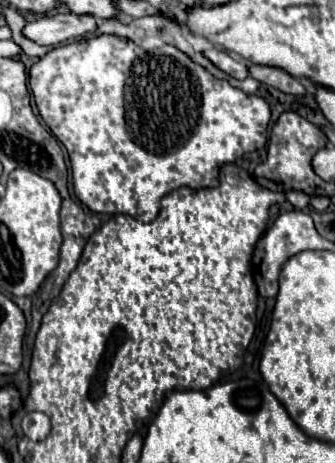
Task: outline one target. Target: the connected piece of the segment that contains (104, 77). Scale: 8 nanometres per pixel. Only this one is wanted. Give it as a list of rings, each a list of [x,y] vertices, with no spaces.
[[[110,34],[94,36],[94,38],[88,38],[88,40],[64,44],[64,46],[58,46],[58,48],[50,50],[46,56],[42,56],[30,68],[30,90],[32,90],[34,102],[38,106],[38,112],[40,112],[42,120],[50,126],[52,134],[68,150],[76,198],[84,206],[88,206],[92,212],[98,212],[98,214],[128,214],[128,216],[132,216],[132,218],[136,218],[140,222],[152,222],[158,216],[160,200],[168,192],[172,192],[172,190],[176,190],[180,186],[188,186],[188,188],[210,188],[210,186],[216,186],[216,182],[218,182],[216,180],[218,178],[218,166],[220,164],[234,162],[244,152],[264,148],[264,144],[266,144],[266,130],[268,130],[268,122],[270,122],[270,106],[266,104],[264,98],[254,96],[254,94],[248,96],[246,92],[230,86],[226,80],[214,78],[204,66],[196,64],[188,54],[180,52],[176,46],[164,44],[160,48],[148,52],[148,50],[136,46],[132,40],[110,36]]]

